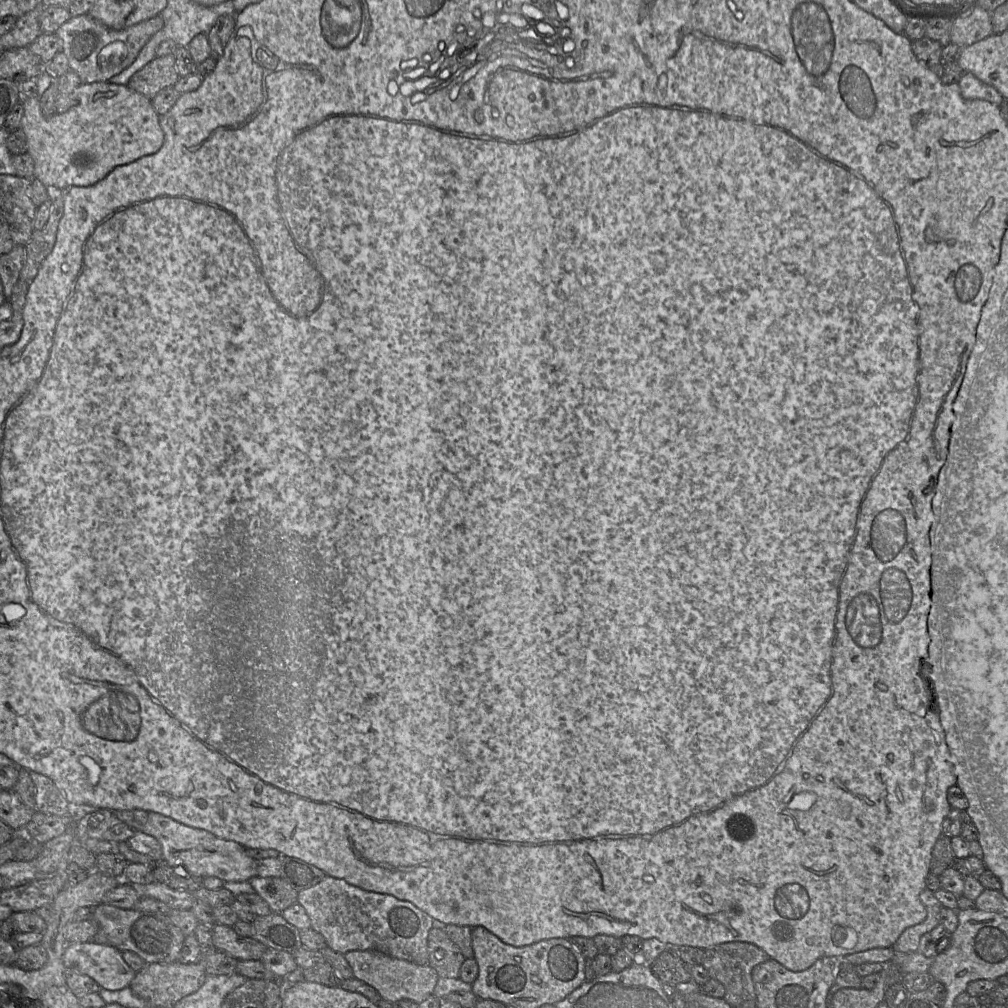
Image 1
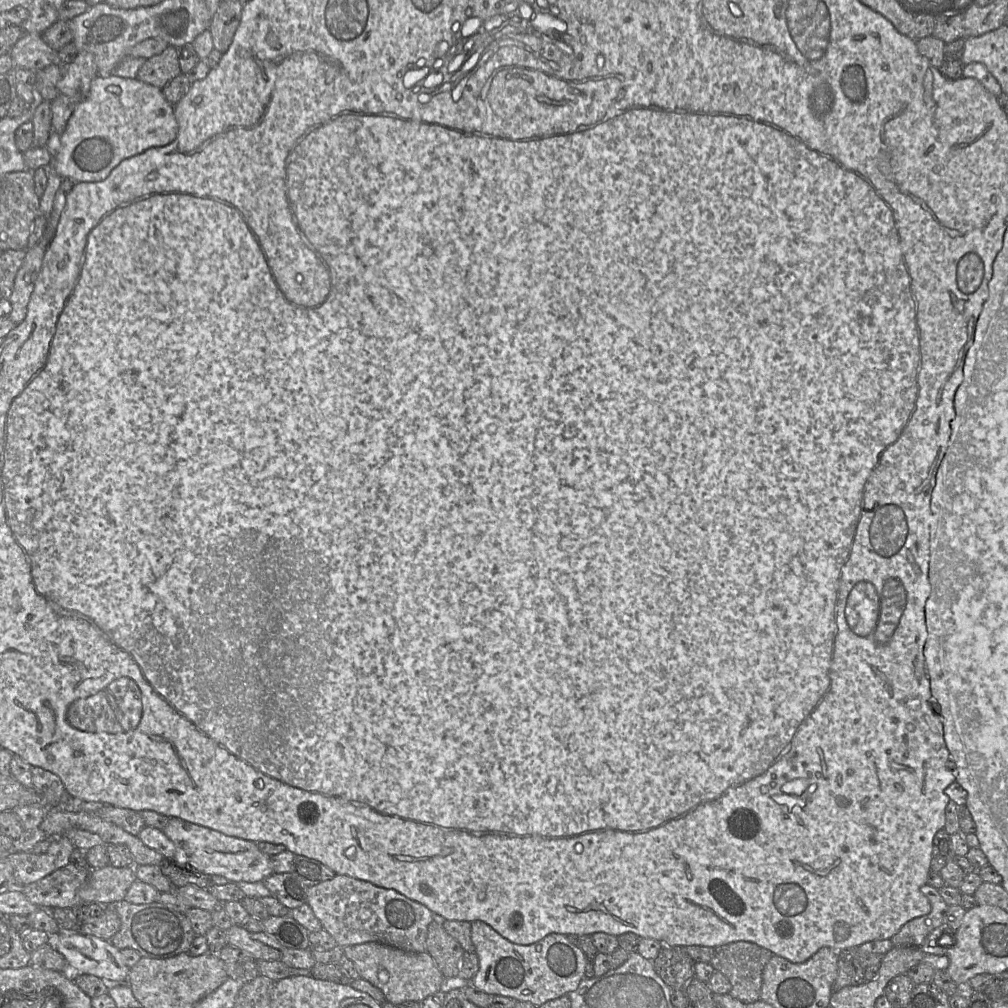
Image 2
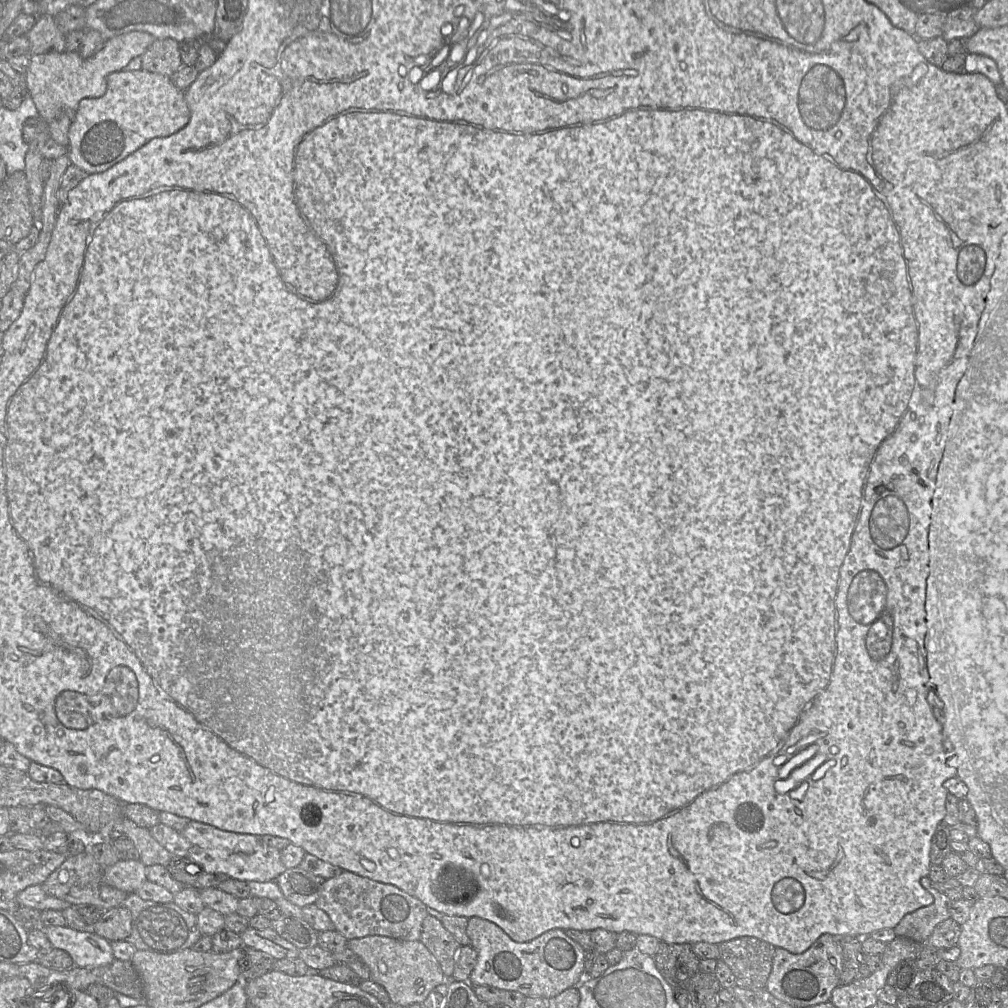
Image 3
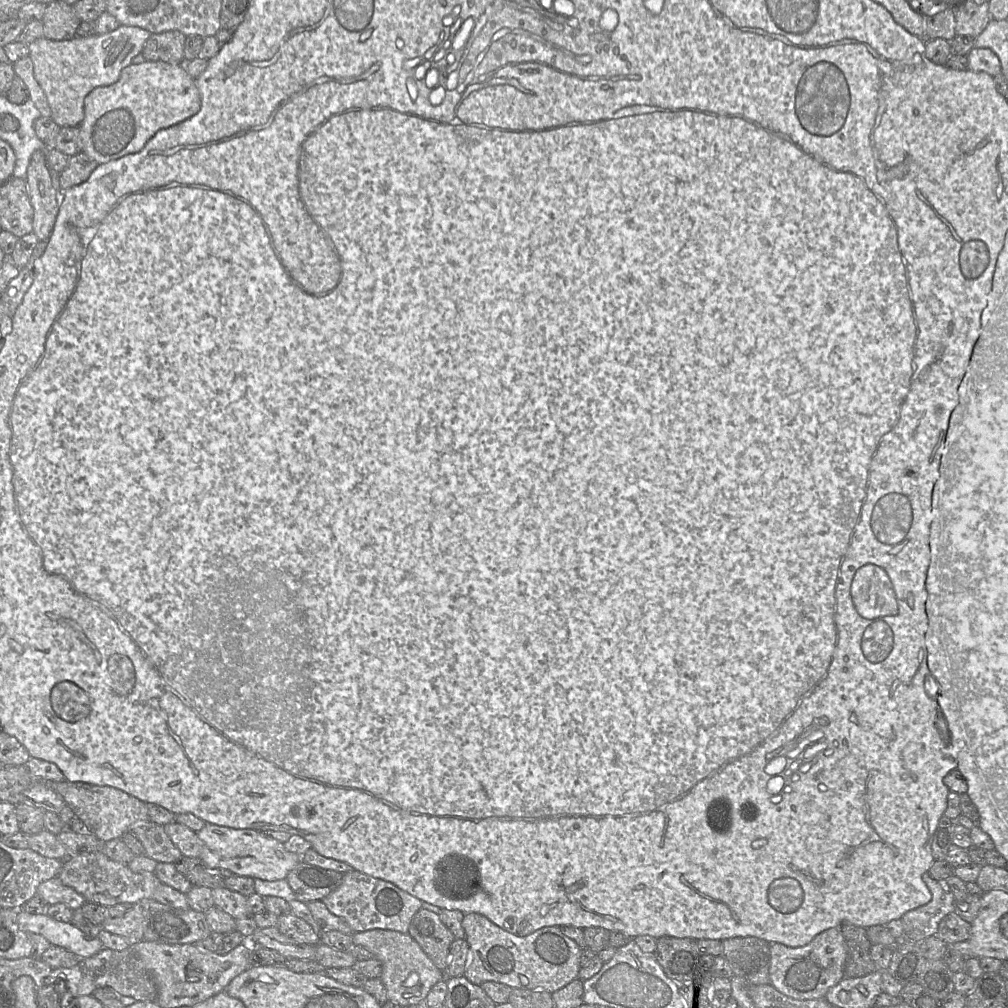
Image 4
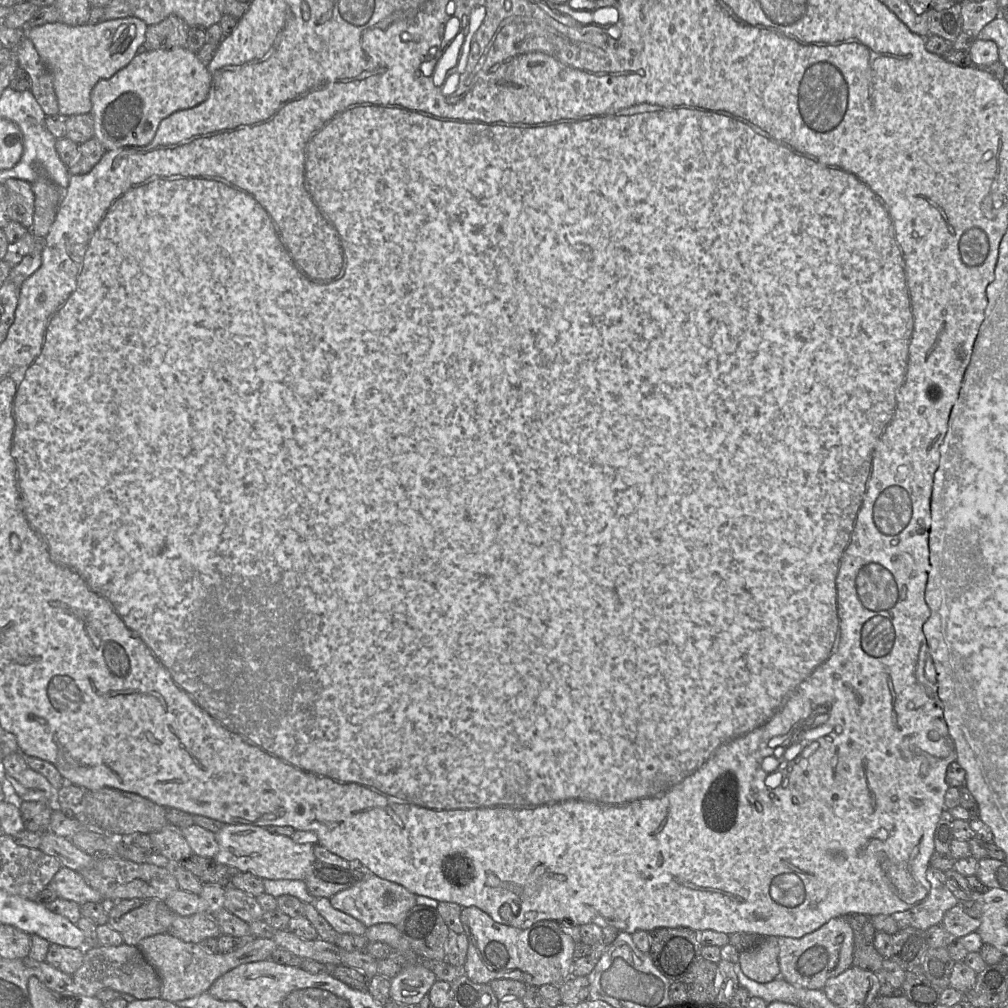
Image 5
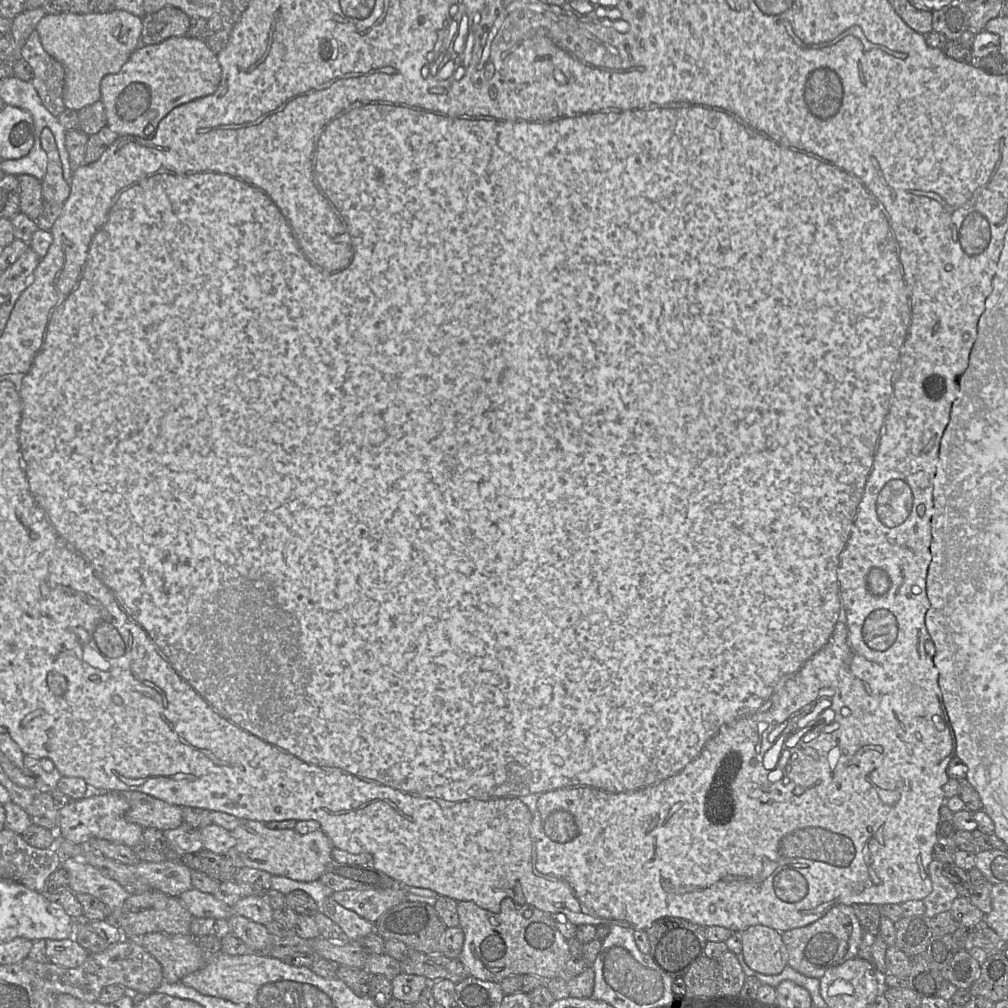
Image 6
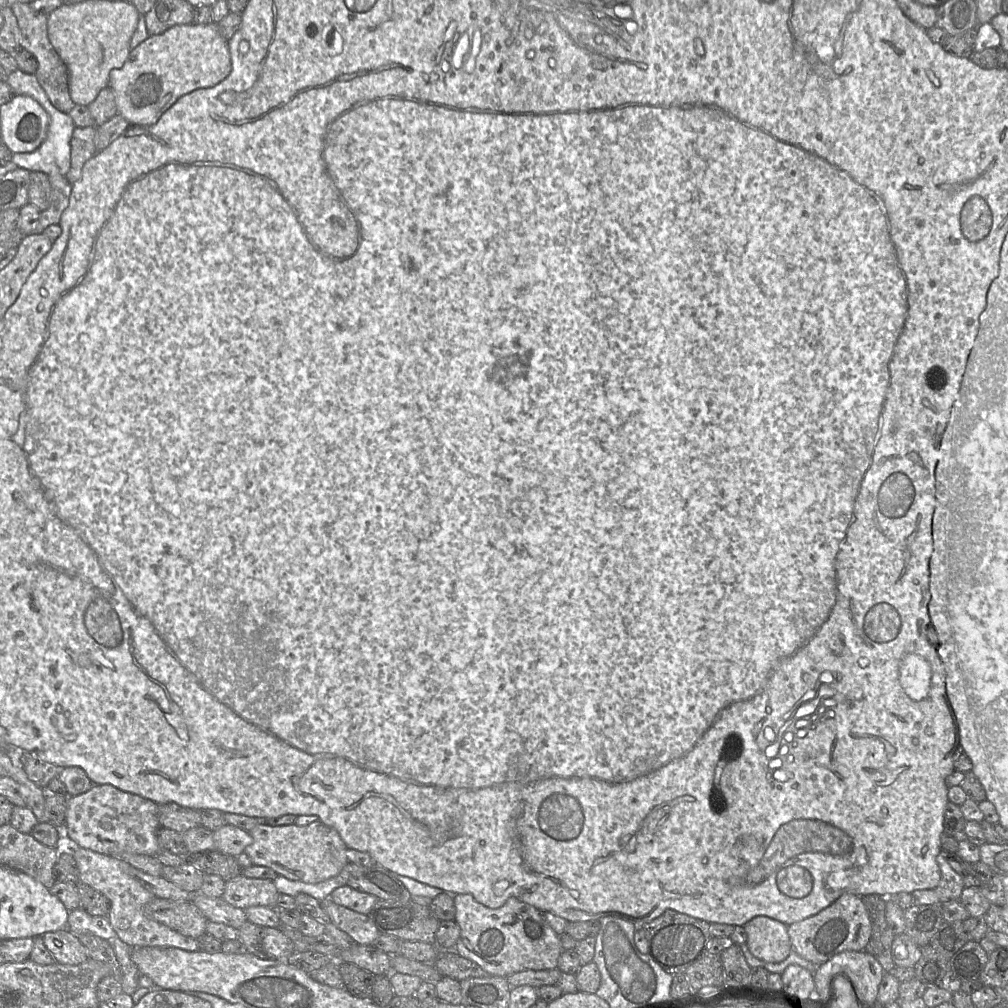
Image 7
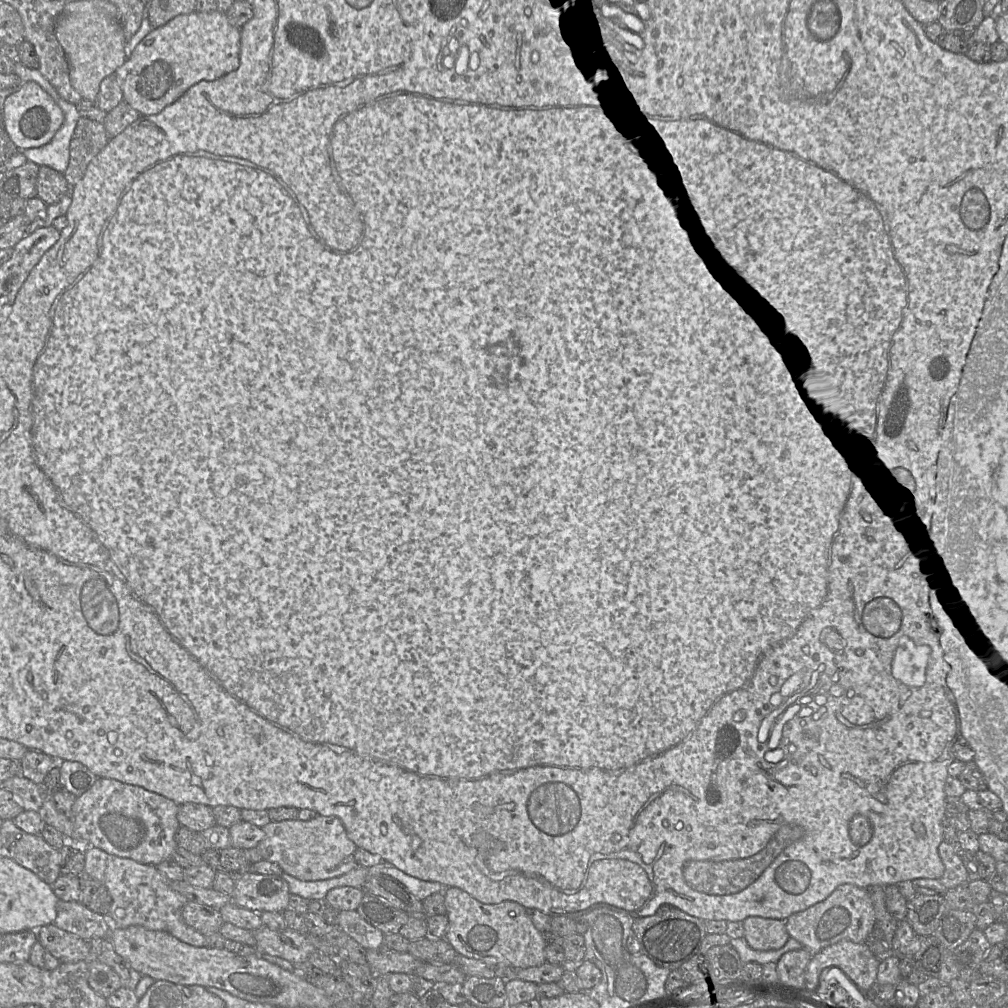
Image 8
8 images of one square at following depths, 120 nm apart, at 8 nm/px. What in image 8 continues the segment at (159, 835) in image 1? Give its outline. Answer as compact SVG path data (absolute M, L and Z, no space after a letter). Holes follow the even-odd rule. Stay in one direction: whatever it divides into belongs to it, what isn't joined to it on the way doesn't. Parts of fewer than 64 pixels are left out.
M316 815L309 820L270 821L262 830L264 838L256 846L262 858L278 864L283 872L301 881L339 877L357 866L357 846L348 837L344 824L335 816Z

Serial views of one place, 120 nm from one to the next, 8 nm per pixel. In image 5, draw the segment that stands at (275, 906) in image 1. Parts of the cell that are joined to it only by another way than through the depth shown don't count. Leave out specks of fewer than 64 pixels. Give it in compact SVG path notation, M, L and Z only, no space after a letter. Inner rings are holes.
M316 861L310 867L304 882L308 893L314 898L330 898L366 878L365 873L356 869L344 869Z

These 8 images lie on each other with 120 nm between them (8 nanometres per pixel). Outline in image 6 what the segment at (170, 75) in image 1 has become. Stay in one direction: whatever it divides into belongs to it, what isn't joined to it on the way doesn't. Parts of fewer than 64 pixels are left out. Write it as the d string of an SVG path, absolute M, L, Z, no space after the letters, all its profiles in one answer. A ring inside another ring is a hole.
M167 5L143 17L142 41L152 45L171 37L186 36L189 27L190 16L178 7Z

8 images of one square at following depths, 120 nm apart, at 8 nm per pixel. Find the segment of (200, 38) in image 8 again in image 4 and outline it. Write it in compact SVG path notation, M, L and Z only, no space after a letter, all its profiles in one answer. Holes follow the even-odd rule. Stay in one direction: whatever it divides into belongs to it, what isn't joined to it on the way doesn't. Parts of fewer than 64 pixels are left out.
M144 61L125 67L119 79L108 86L93 89L84 99L84 118L79 124L82 152L98 164L118 159L143 149L161 129L168 128L195 115L201 108L201 97L195 79L181 64L162 61Z

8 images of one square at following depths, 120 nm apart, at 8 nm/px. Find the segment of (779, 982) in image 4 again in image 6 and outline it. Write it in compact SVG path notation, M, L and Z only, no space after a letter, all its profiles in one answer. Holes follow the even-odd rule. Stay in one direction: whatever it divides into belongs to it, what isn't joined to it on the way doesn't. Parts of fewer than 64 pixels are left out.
M838 904L815 922L781 934L787 948L788 966L804 976L820 979L829 968L857 957L862 929L853 907Z

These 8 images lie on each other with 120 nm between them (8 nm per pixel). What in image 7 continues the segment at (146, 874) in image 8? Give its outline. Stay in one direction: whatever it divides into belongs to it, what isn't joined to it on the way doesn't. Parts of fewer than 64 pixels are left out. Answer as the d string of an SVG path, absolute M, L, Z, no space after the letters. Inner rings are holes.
M67 840L66 845L72 848L72 854L79 870L79 881L99 891L109 900L108 920L117 937L127 946L130 948L162 947L185 951L200 950L196 939L184 936L145 915L145 906L155 896L145 889L137 878L131 876L130 864L119 857L104 855L85 848L75 848L67 843Z

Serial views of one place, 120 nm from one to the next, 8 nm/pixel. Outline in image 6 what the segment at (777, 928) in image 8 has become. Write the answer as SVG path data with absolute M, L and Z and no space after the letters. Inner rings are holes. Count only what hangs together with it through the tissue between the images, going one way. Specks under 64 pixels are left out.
M761 924L750 926L741 932L741 942L745 963L756 972L775 975L788 965L782 934L773 928Z

